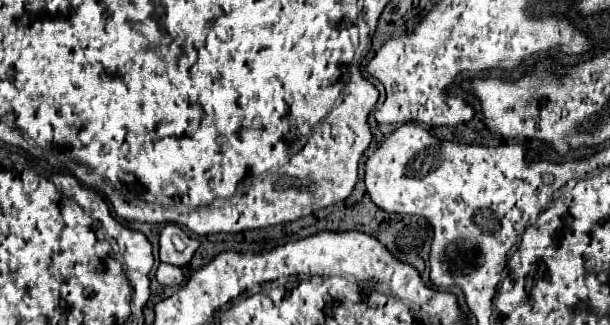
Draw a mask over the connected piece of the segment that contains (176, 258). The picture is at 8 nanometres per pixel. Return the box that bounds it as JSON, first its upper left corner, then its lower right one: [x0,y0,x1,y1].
[160,225,198,267]

